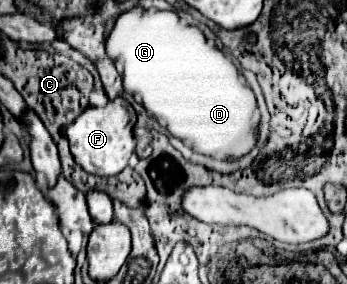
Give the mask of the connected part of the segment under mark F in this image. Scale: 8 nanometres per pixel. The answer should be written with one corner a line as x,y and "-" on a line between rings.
114,98
106,106
86,108
66,130
70,150
74,160
88,172
96,176
114,176
122,172
128,164
128,158
132,156
136,142
134,142
134,124
136,124
136,112
124,98

